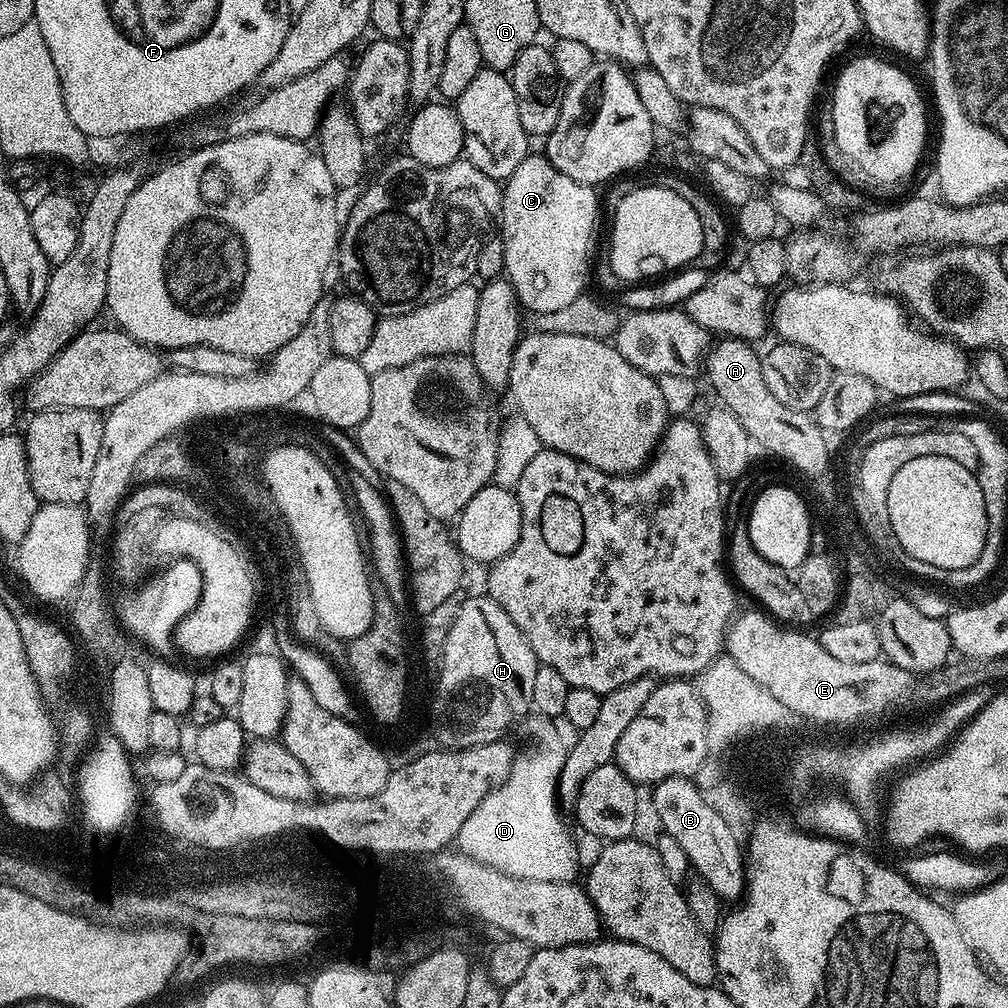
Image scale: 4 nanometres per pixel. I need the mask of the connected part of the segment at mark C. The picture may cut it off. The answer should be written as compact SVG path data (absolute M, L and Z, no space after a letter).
M530 154L518 165L518 170L514 170L514 174L510 174L508 180L503 181L502 195L500 197L500 214L498 217L498 235L500 241L504 244L506 250L506 262L504 263L504 276L512 283L516 291L516 298L520 302L521 309L528 308L535 314L543 314L546 312L557 312L562 310L562 306L570 306L570 302L574 302L574 298L578 298L585 291L584 283L590 280L590 260L588 264L588 251L592 248L592 231L596 228L596 192L597 189L590 184L583 184L574 178L570 178L566 174L562 174L562 170L558 170L550 161L547 155Z

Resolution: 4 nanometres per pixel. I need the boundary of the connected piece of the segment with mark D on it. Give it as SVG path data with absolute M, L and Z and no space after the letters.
M539 714L527 717L523 725L524 732L533 740L525 752L521 751L512 763L510 774L495 788L482 802L478 802L478 808L466 822L462 822L462 830L456 836L455 847L463 855L474 858L494 870L498 870L507 876L514 878L530 878L538 882L558 882L559 884L571 884L576 877L576 848L564 829L564 820L560 817L561 805L556 799L556 787L562 770L562 762L566 751L566 744L560 741L556 728L551 719Z

